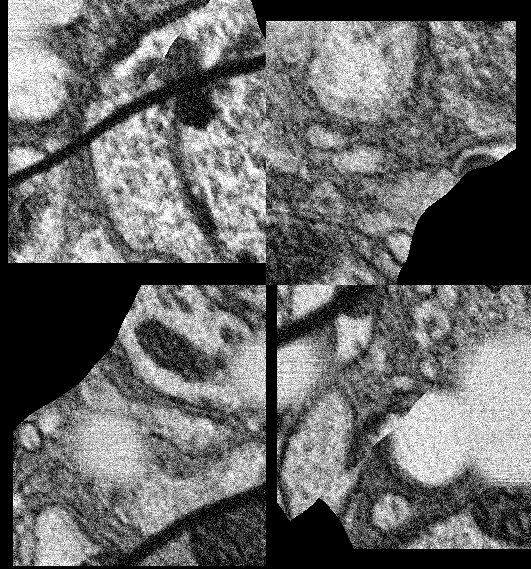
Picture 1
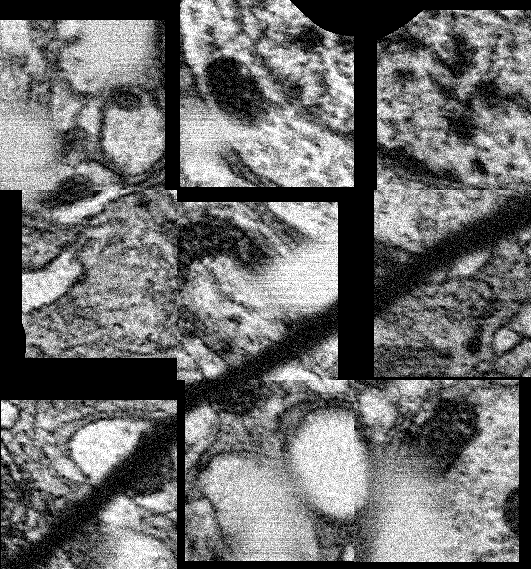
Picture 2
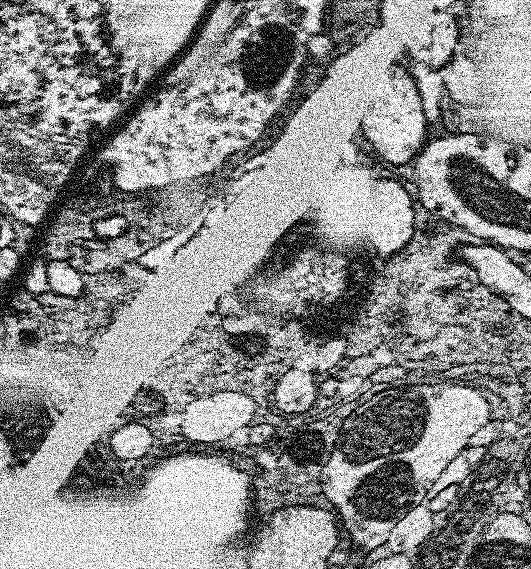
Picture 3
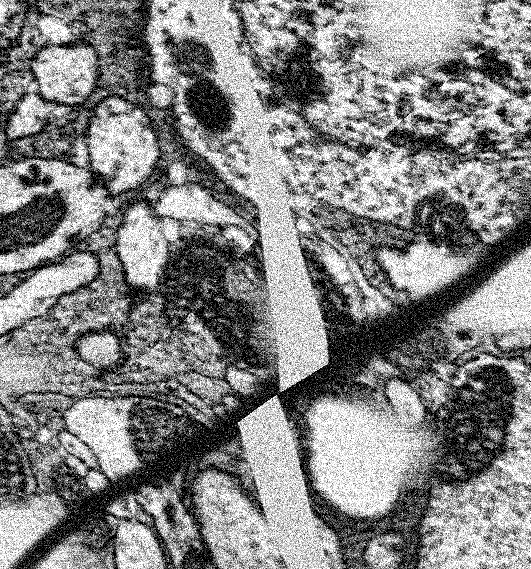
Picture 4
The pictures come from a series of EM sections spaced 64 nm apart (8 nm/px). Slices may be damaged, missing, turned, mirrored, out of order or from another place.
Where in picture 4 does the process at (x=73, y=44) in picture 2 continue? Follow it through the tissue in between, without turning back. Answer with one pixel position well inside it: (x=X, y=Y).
(x=65, y=75)

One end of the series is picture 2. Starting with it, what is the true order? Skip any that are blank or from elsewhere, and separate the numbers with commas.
2, 3, 4, 1

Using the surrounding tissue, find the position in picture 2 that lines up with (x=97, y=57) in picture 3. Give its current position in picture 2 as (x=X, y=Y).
(x=470, y=88)

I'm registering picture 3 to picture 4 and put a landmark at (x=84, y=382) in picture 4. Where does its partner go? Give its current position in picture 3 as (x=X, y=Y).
(x=449, y=359)

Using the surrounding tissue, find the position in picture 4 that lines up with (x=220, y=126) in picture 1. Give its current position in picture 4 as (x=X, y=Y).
(x=335, y=80)

